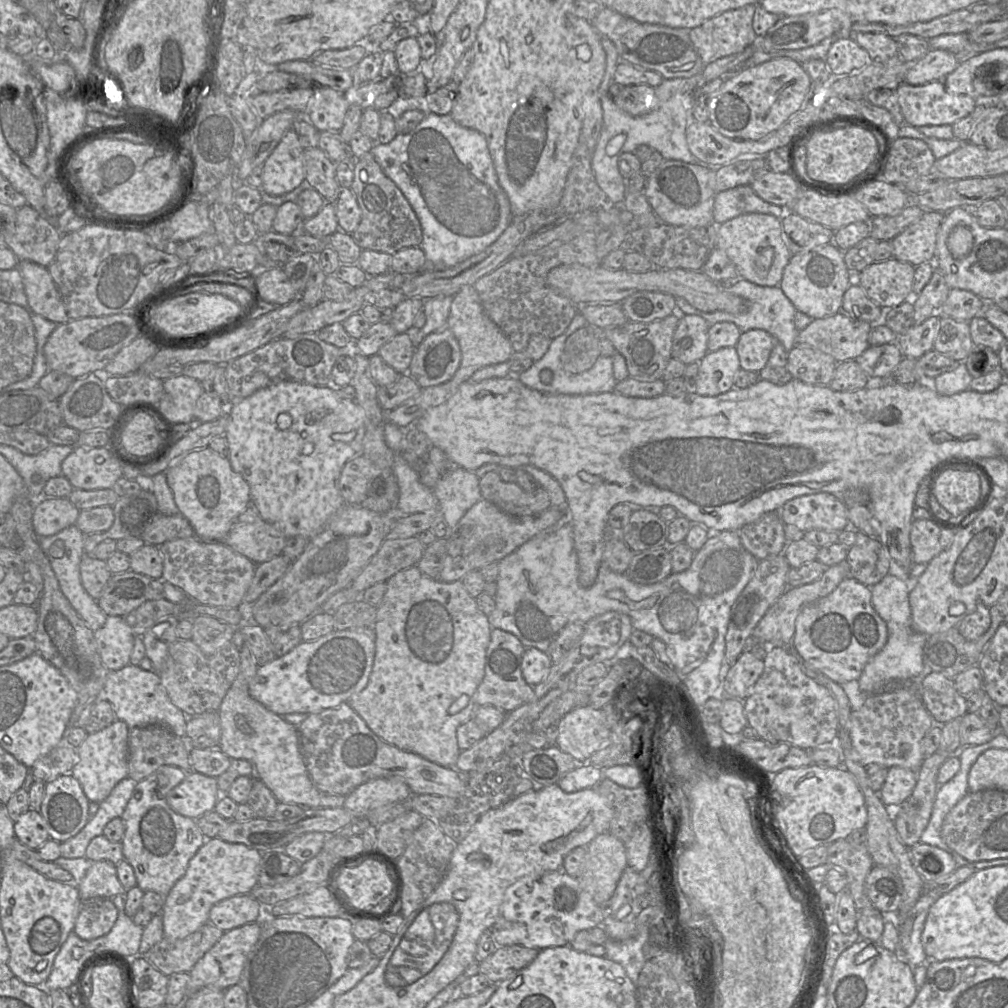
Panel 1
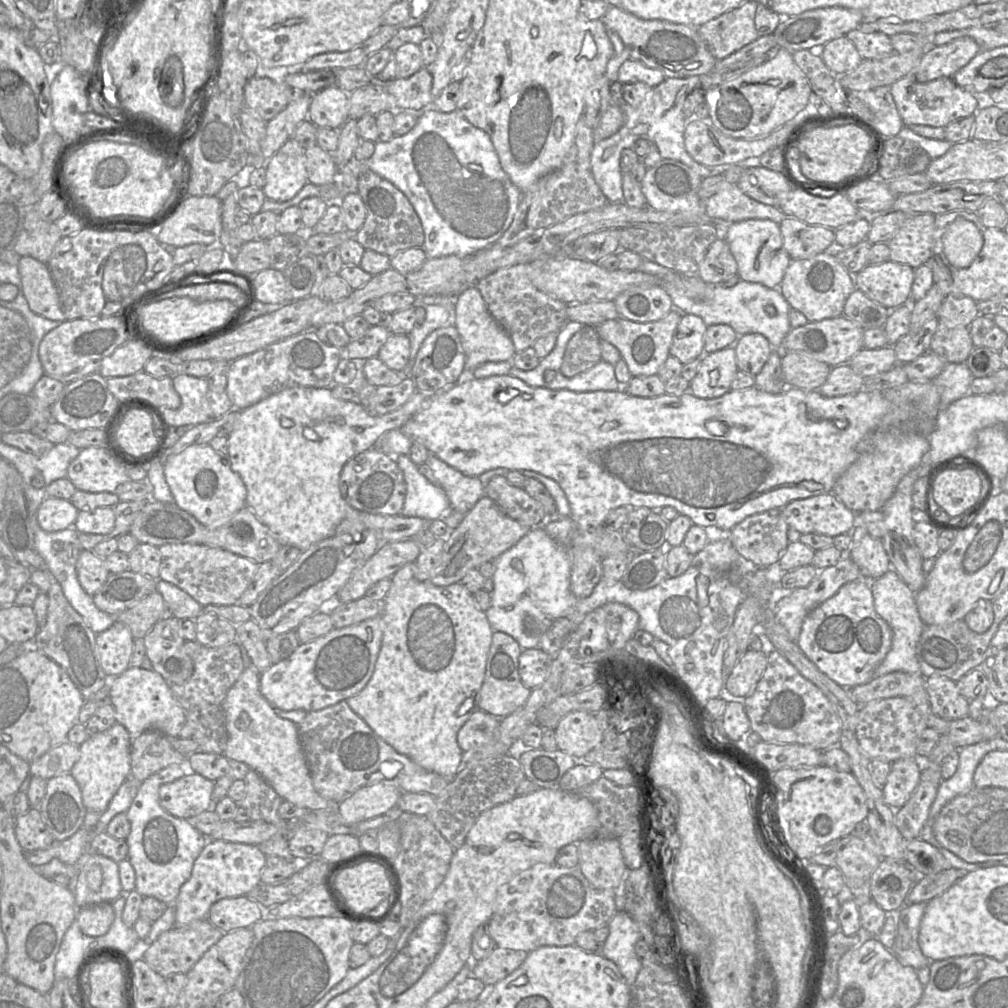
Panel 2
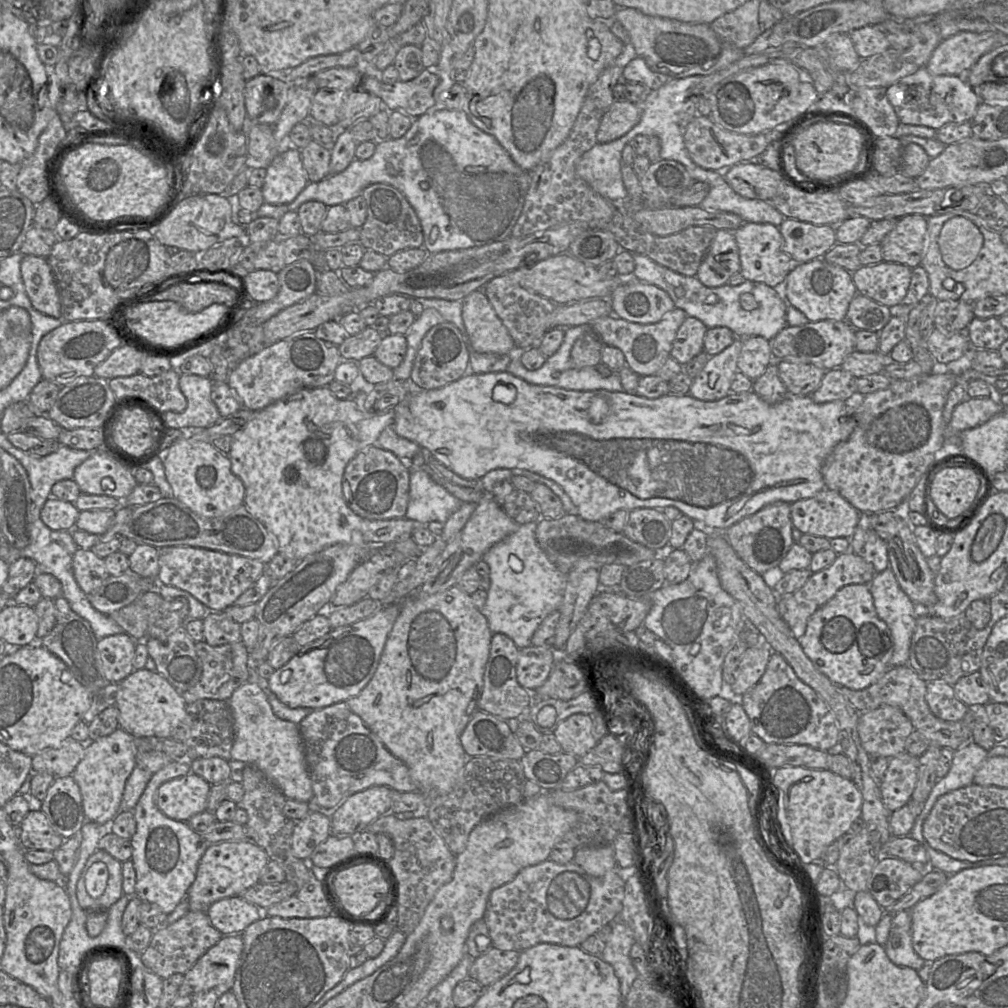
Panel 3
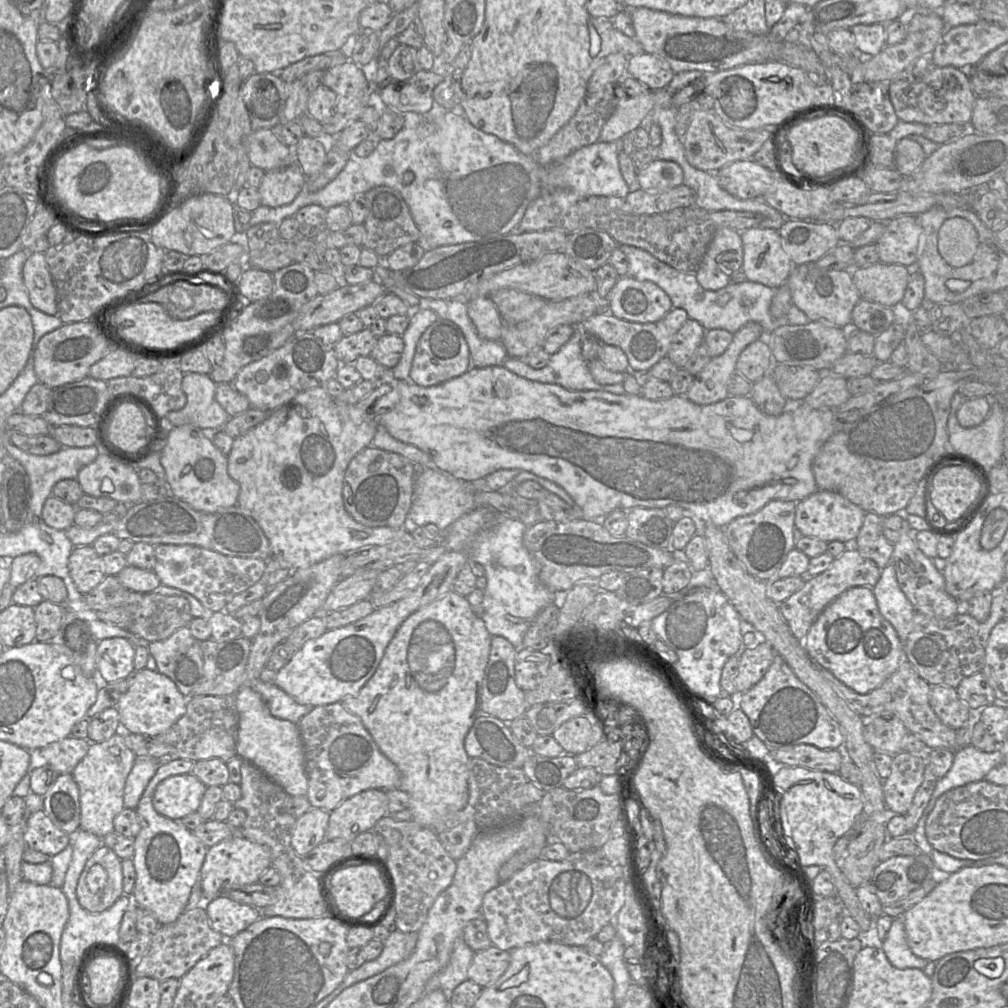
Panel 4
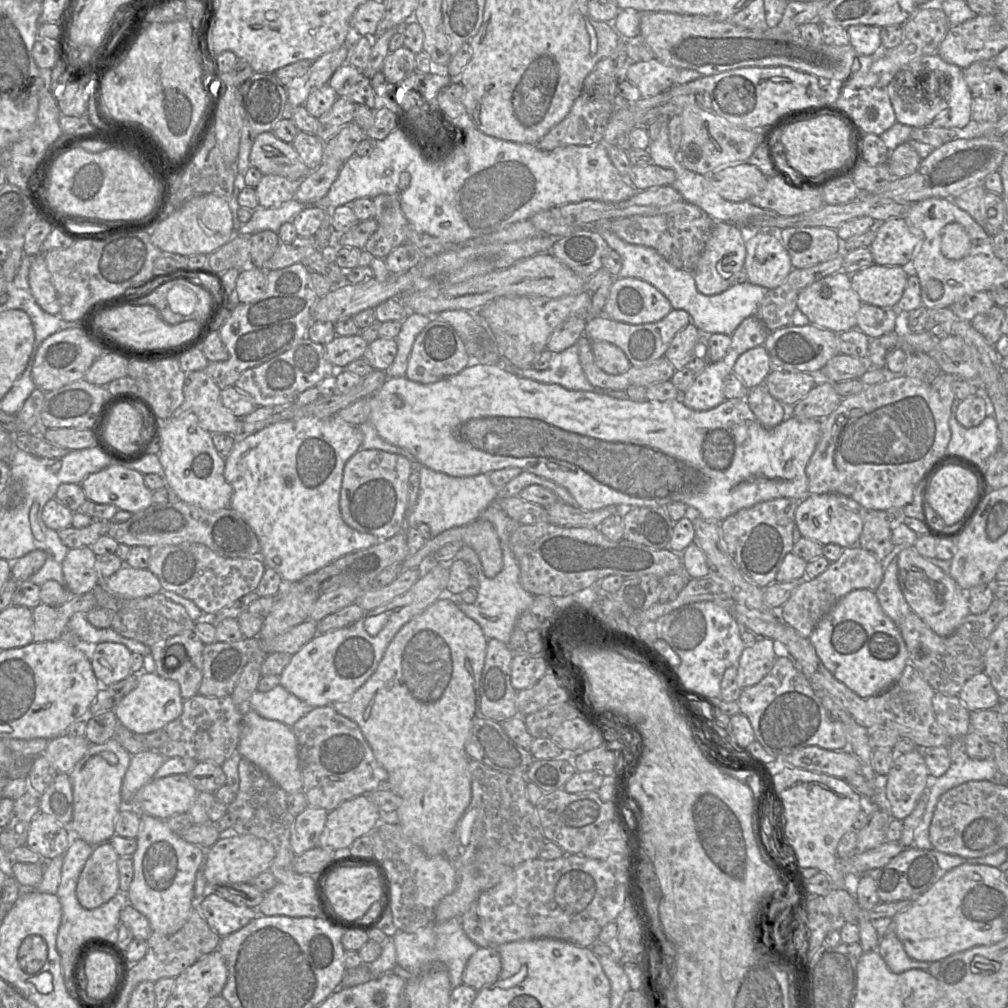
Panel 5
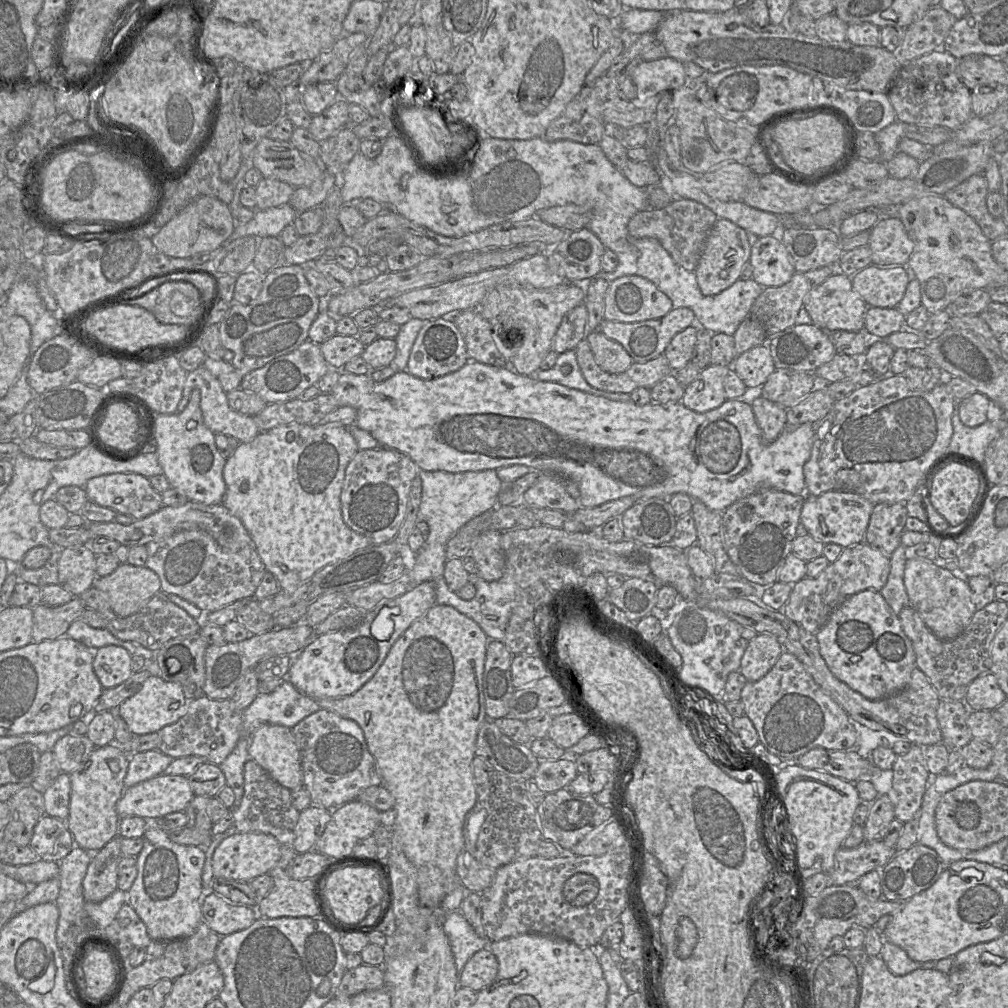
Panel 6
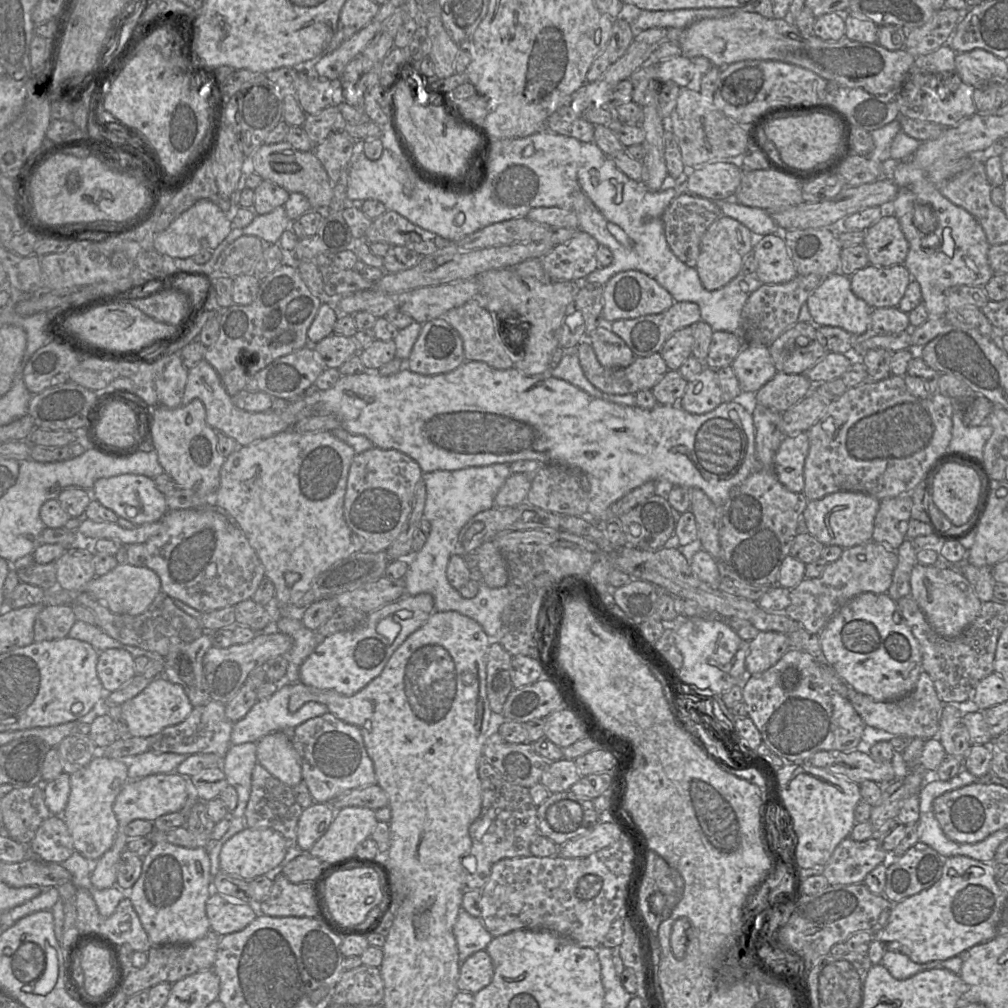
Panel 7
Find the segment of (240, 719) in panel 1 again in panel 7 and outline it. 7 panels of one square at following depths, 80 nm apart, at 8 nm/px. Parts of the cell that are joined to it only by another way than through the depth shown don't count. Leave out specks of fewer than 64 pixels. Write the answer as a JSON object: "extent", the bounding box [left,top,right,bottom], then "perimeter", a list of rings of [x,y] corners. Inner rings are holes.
{"extent":[256,731,302,787],"perimeter":[[[276,731],[262,737],[257,742],[256,756],[257,763],[289,787],[302,781],[300,759],[290,732]]]}

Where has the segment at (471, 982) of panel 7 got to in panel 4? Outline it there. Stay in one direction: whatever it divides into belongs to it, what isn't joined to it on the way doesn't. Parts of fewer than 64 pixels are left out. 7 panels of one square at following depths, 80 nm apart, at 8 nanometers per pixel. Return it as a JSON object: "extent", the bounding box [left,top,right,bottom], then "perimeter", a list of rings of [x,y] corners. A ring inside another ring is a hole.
{"extent":[467,945,510,988],"perimeter":[[[492,945],[486,950],[475,952],[467,977],[482,988],[488,987],[505,973],[509,965],[510,953]]]}

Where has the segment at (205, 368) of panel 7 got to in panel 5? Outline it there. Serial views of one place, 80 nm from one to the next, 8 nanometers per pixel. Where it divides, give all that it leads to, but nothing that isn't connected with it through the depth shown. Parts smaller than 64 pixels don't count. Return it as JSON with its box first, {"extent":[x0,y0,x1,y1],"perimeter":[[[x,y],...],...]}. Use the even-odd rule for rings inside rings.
{"extent":[173,371,247,438],"perimeter":[[[192,371],[185,373],[184,401],[173,413],[174,418],[185,417],[194,413],[199,422],[199,426],[204,430],[214,433],[225,433],[239,438],[247,436],[243,434],[243,419],[235,416],[222,403],[221,389],[215,381],[204,371]]]}

